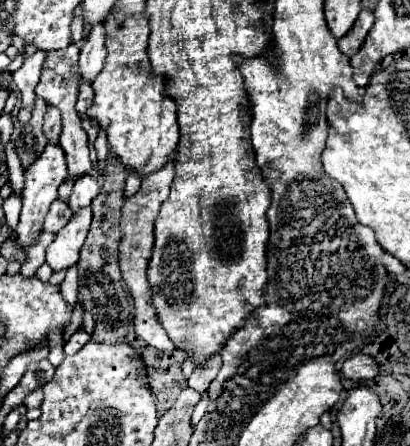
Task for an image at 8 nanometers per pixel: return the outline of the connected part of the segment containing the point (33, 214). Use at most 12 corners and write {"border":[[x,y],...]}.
{"border":[[48,143],[24,169],[22,247],[34,243],[44,215],[66,179],[60,145]]}

